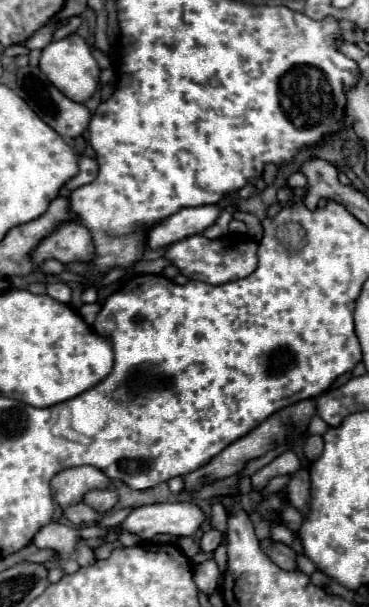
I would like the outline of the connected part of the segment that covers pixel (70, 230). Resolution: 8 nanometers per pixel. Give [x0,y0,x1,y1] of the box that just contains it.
[31,221,93,265]

